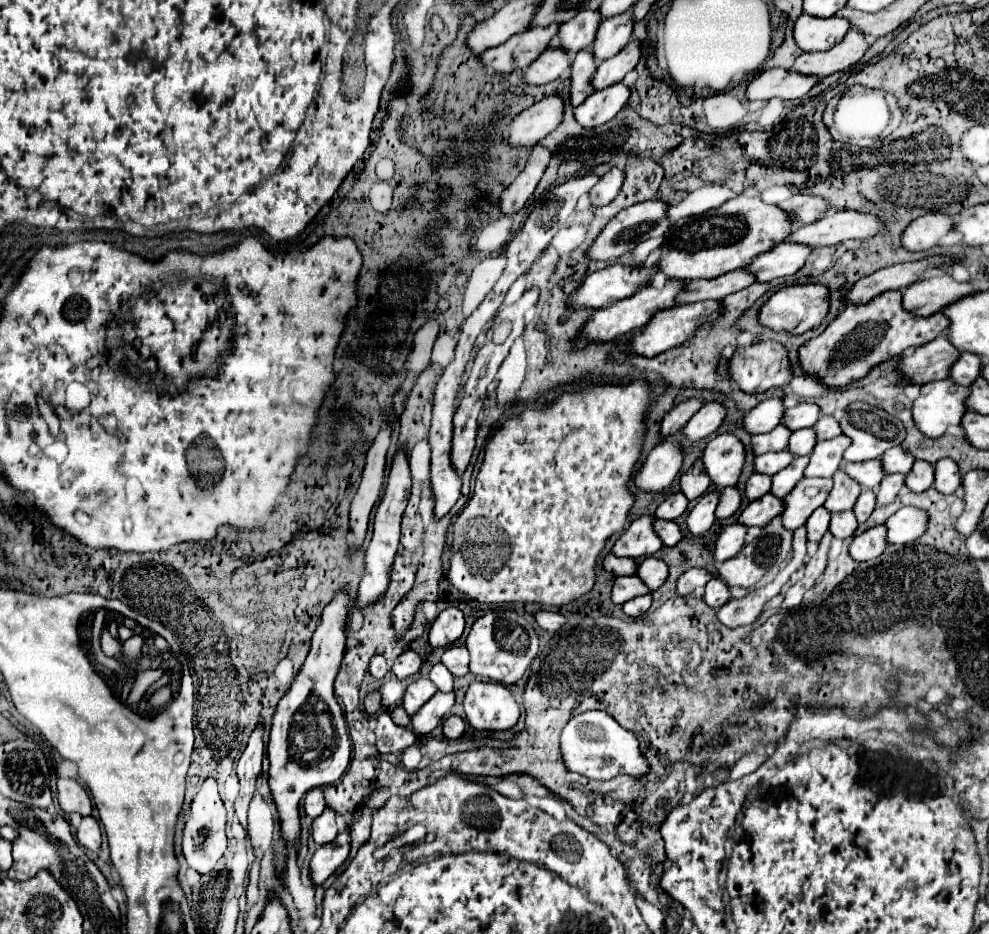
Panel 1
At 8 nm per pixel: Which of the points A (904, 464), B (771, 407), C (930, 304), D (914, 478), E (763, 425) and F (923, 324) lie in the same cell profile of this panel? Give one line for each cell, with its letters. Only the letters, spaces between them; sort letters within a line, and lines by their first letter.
A
B E
C
D
F

